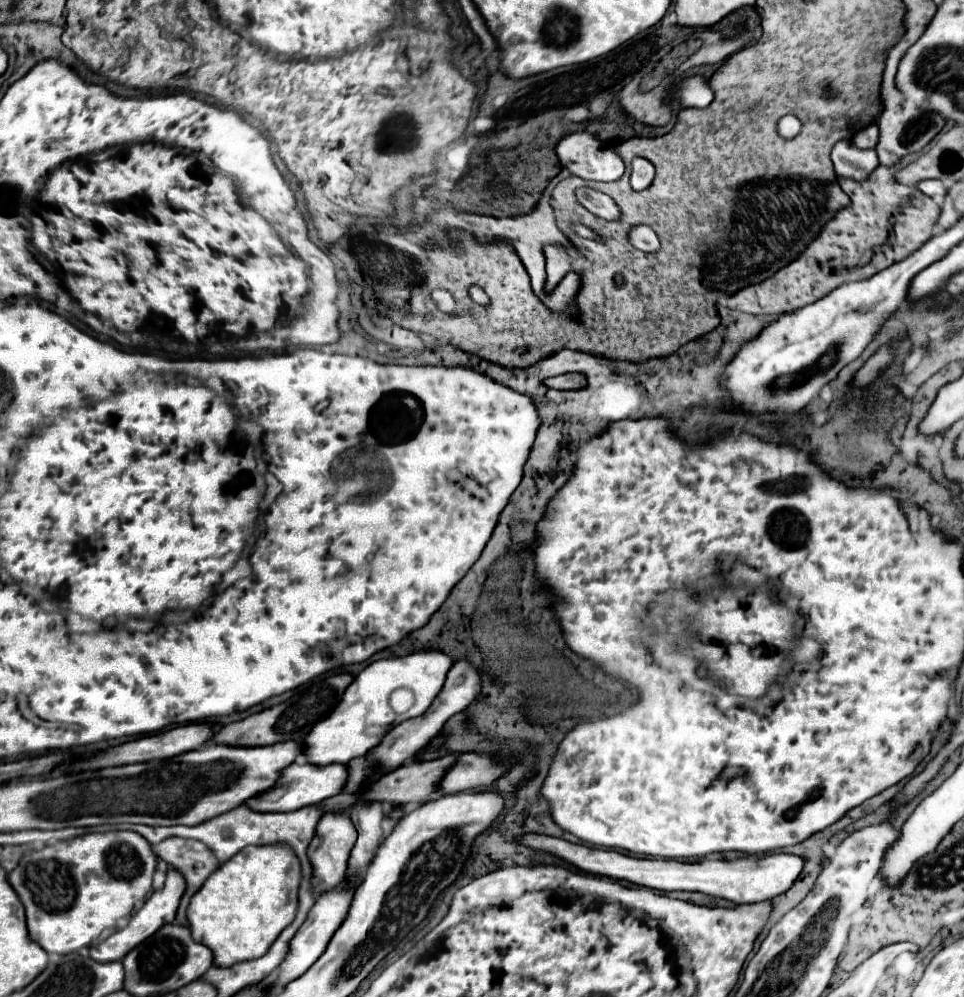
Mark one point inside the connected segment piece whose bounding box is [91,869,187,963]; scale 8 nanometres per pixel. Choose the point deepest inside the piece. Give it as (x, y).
(161, 907)

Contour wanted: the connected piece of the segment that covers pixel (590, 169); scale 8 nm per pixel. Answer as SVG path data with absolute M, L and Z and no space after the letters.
M587 131L565 135L555 151L561 165L581 179L617 181L625 173L625 163L615 145L599 141Z

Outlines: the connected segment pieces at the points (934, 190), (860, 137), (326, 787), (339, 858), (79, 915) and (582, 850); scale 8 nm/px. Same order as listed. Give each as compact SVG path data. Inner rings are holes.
M939 179L921 181L921 183L917 183L917 187L919 187L921 193L925 193L925 195L929 195L929 197L933 197L933 199L941 199L941 197L947 193L947 189L943 187L943 183L939 183Z
M875 123L861 127L859 131L853 131L853 143L863 149L873 149L879 139L879 127Z
M293 763L287 771L283 771L281 779L271 791L249 799L245 805L253 811L297 811L301 807L315 805L343 793L347 777L349 777L349 765L343 763L331 763L323 767L313 763Z
M339 811L339 813L325 813L321 817L321 821L317 823L315 839L311 841L311 847L309 847L309 859L315 869L313 891L327 891L331 887L337 887L345 879L349 853L351 853L355 841L357 841L357 829L355 829L349 813Z
M87 833L71 841L57 841L55 845L27 853L9 873L9 883L19 893L19 899L25 905L29 937L47 953L67 955L81 947L93 945L93 941L97 941L105 929L115 929L117 921L133 911L135 901L147 897L153 891L155 867L157 855L153 853L149 841L143 839L139 833Z
M525 835L523 843L533 849L549 851L567 863L595 875L605 875L611 879L625 879L641 887L659 889L659 891L701 891L713 897L729 899L737 905L743 903L759 903L773 899L781 893L785 893L795 879L799 877L803 869L803 859L797 855L787 853L771 853L771 855L749 855L741 859L703 859L703 861L675 861L675 859L637 859L629 857L617 851L605 851L605 849L591 849L585 845L573 845L563 839L545 837L545 835Z

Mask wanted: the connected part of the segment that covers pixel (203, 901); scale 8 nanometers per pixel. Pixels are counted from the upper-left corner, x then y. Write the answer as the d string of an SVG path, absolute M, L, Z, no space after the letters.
M285 843L251 845L239 851L239 855L221 863L221 867L215 871L215 875L211 875L211 879L207 879L201 891L197 891L195 897L191 897L187 909L191 933L197 943L203 943L213 949L215 965L231 967L231 963L241 963L261 957L277 939L277 935L293 923L299 907L299 885L301 885L299 865L301 865L299 857Z

